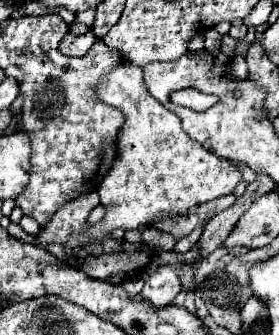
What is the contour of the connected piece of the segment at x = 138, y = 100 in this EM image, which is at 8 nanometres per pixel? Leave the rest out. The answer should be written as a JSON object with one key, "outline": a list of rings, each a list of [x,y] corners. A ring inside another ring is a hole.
{"outline":[[[121,64],[97,82],[95,92],[103,104],[119,108],[125,120],[117,134],[117,160],[99,186],[105,218],[99,224],[89,224],[81,234],[71,234],[69,244],[65,244],[69,256],[75,256],[75,248],[81,244],[103,238],[115,228],[131,230],[139,224],[151,226],[159,212],[185,214],[197,204],[233,194],[235,186],[243,180],[235,162],[217,158],[181,130],[177,114],[167,110],[147,92],[139,66]]]}

